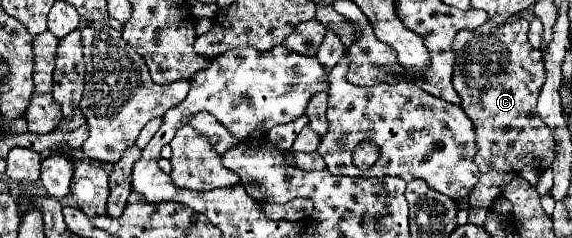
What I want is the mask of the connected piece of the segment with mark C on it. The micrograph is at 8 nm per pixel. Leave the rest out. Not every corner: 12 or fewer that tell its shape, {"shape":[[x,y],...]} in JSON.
{"shape":[[528,20],[454,40],[452,84],[474,122],[472,208],[554,160]]}

